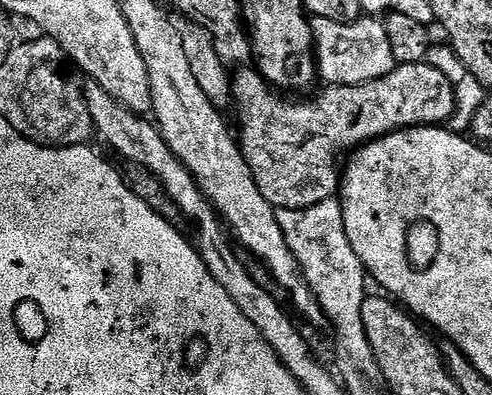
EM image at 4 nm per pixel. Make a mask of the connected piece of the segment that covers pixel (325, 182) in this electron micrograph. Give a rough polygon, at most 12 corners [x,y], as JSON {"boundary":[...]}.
{"boundary":[[426,61],[286,96],[232,75],[241,155],[276,211],[337,198],[343,159],[456,112]]}

